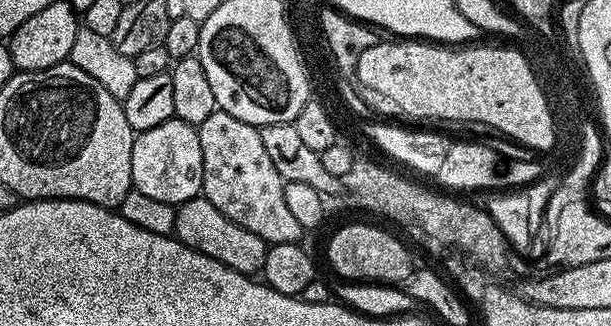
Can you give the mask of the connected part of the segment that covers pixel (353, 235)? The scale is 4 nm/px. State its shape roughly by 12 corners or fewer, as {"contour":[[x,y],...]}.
{"contour":[[345,225],[329,265],[346,282],[400,286],[409,249],[377,225]]}

